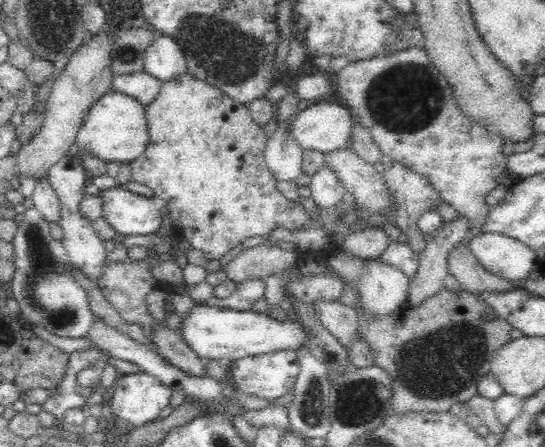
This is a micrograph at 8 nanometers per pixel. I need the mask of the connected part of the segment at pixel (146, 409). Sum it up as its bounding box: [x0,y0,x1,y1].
[107,371,173,427]

